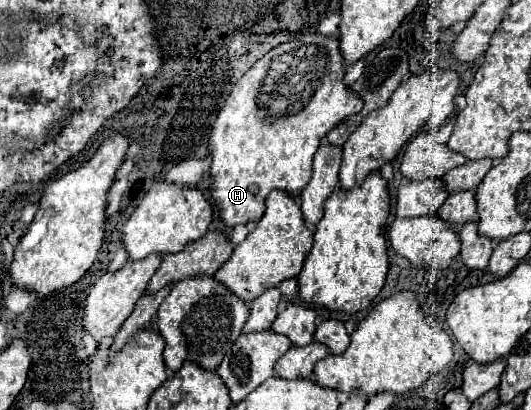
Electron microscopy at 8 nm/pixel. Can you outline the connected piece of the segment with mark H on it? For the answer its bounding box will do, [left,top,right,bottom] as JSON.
[208,35,362,227]

